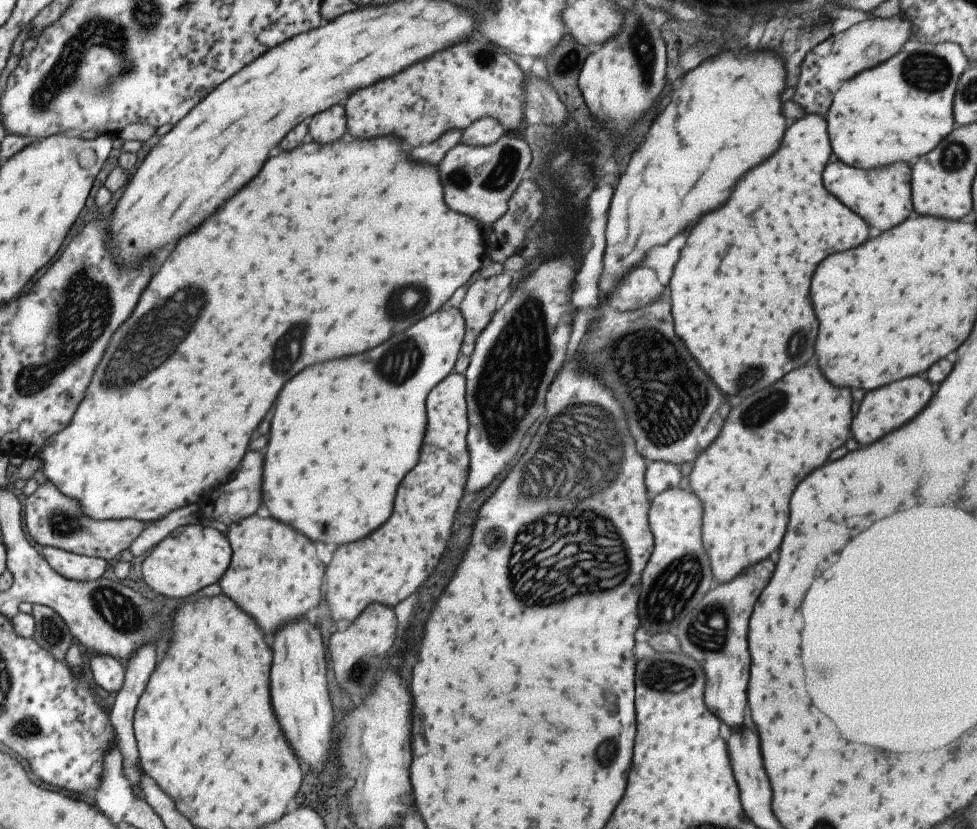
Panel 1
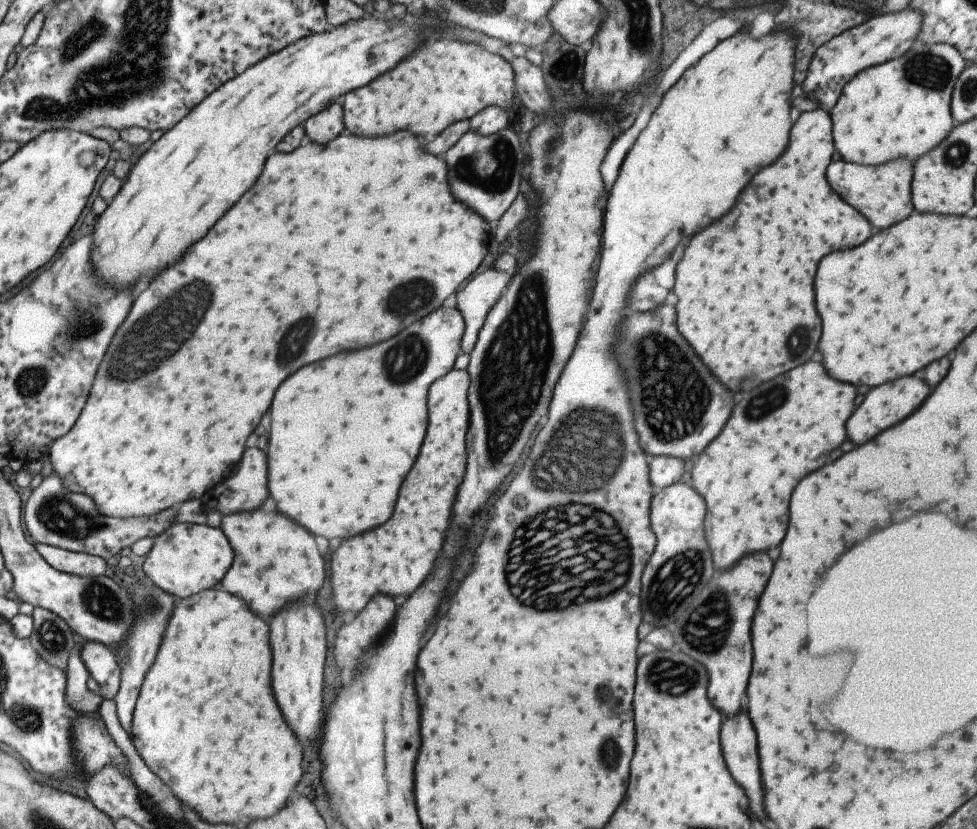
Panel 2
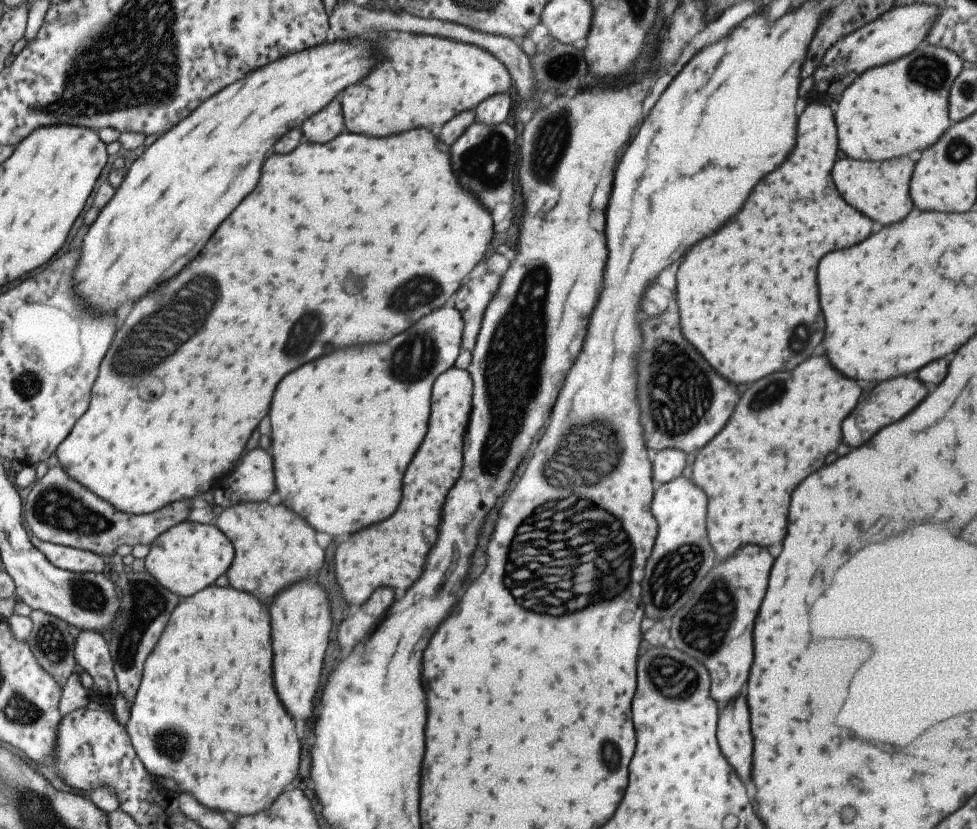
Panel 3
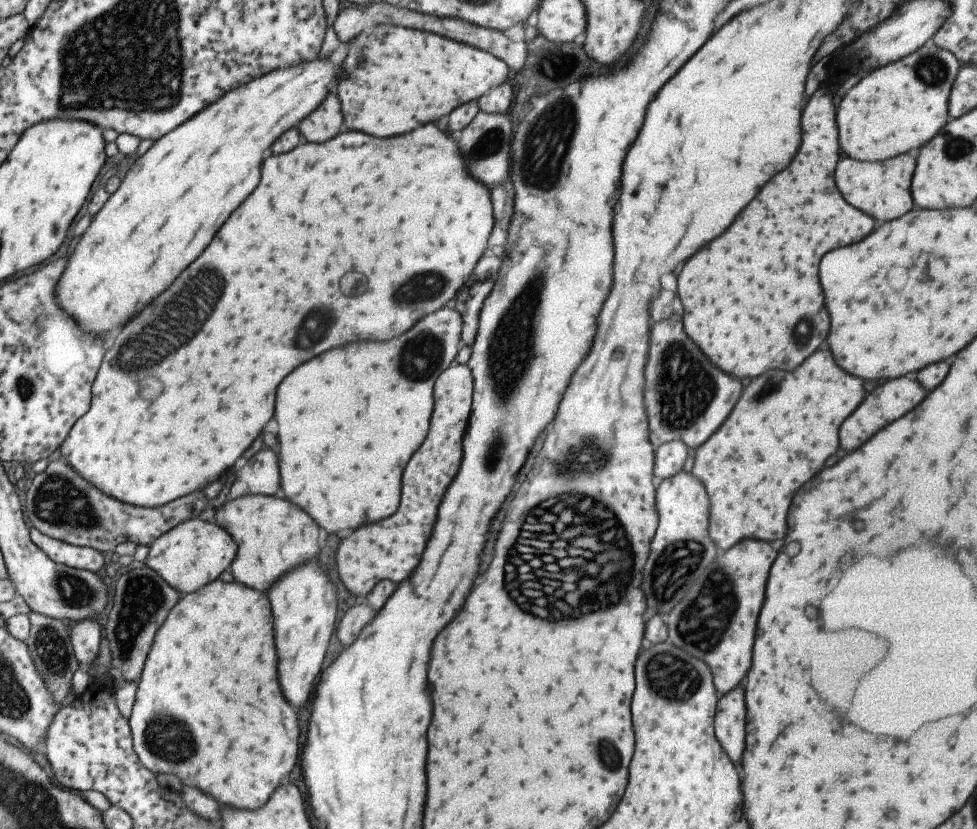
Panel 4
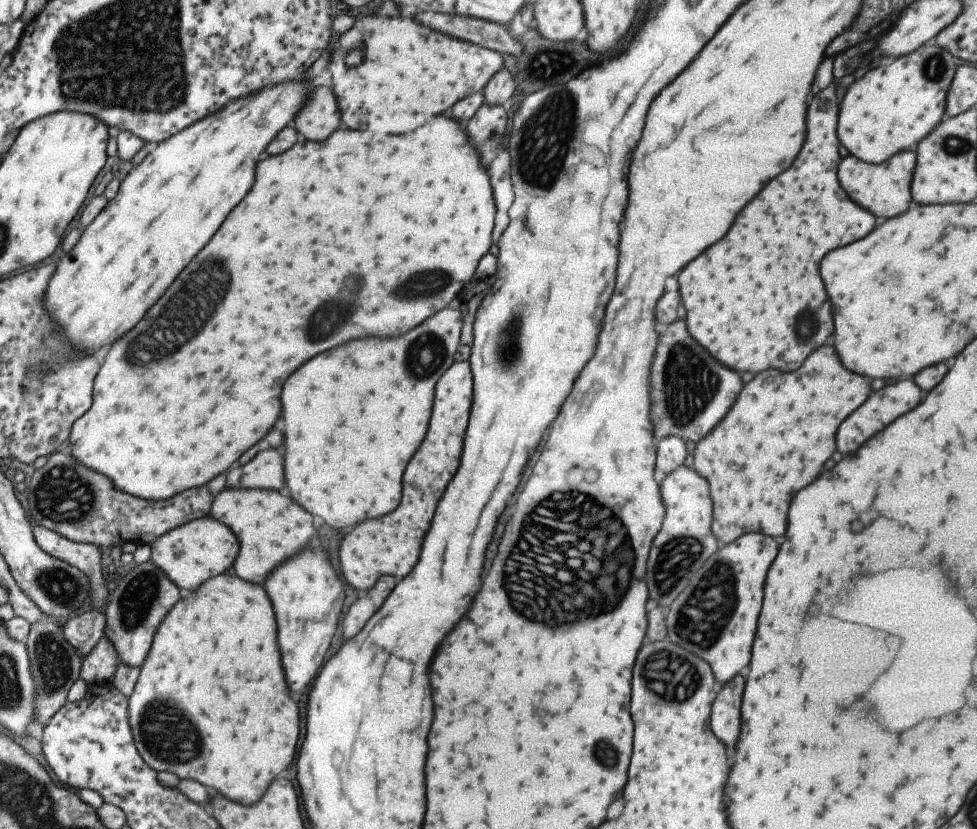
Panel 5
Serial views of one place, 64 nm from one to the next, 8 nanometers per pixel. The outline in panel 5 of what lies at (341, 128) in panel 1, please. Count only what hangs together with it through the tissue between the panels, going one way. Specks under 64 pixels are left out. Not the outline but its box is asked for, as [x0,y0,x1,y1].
[293,84,339,142]

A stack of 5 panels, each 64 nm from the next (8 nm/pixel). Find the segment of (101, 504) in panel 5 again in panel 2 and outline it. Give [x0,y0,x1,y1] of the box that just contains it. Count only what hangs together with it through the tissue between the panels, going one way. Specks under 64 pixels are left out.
[23,473,175,562]

